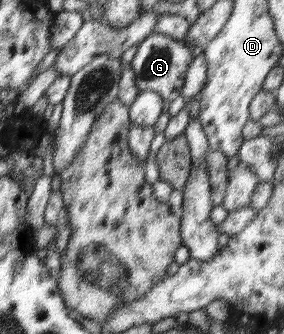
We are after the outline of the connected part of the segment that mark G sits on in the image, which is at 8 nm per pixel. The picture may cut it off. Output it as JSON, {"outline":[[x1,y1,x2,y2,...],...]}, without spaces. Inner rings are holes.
{"outline":[[150,34,136,46,136,55,131,64,135,72,139,92,155,90,162,97,164,106,169,106,183,89,185,74,193,59,193,52,188,46,166,34]]}

